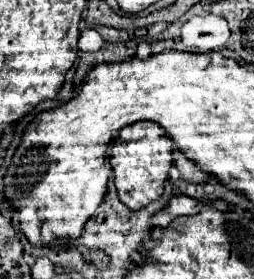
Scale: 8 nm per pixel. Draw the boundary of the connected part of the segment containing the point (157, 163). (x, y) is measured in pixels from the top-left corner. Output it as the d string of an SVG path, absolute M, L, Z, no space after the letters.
M143 120L137 124L125 126L121 130L117 142L113 144L113 154L109 162L113 168L113 182L115 182L119 200L127 208L139 210L163 194L169 168L173 164L171 152L173 152L173 142L167 136L167 132L161 126L157 126L157 122Z

